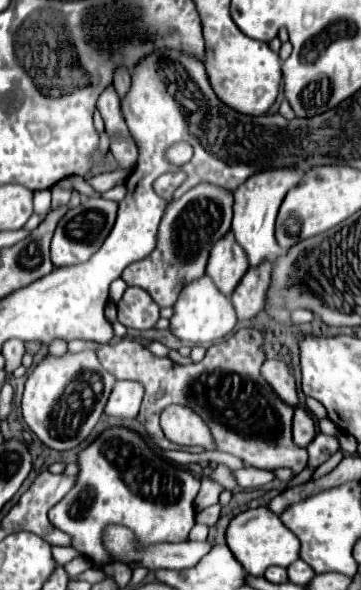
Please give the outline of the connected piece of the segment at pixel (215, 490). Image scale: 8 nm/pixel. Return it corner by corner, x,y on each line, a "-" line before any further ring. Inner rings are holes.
203,477
203,479
201,479
201,491
199,491
197,499
195,499
197,511
203,511
205,507
215,505
215,503
219,501
219,493
221,493
221,491
223,491
223,487
217,487
217,483
207,481
207,479

